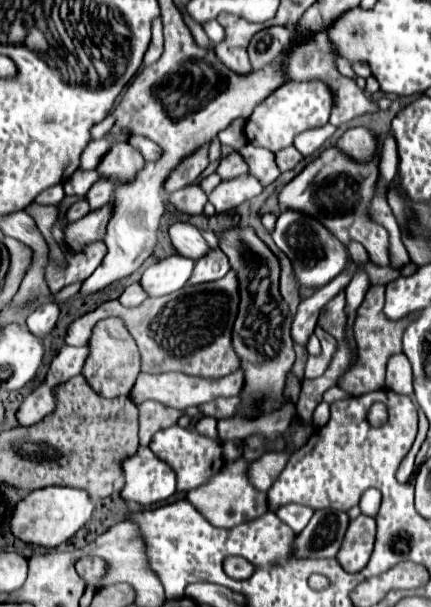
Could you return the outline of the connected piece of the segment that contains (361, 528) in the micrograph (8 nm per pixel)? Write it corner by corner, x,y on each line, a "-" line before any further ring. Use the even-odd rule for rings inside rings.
360,515
350,521
342,549
336,555
346,573
356,573
362,571
362,567
366,567
374,549
374,535
376,535
376,521
372,517

